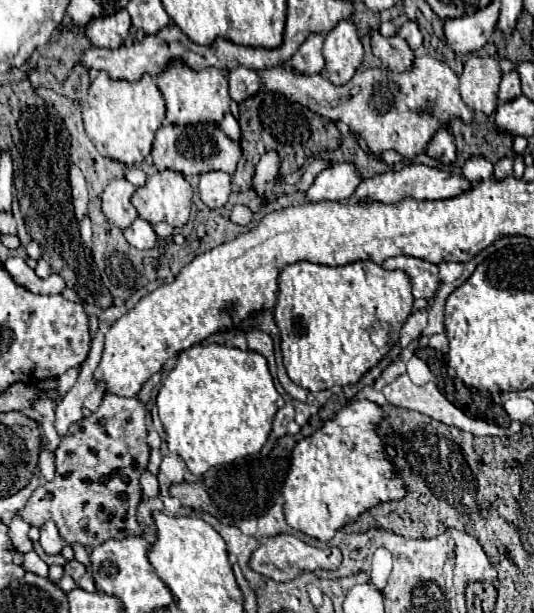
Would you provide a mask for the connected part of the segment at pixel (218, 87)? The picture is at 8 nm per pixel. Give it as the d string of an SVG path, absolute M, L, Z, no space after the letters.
M172 63L164 73L158 75L158 89L166 101L166 121L172 125L196 125L212 123L218 125L226 113L230 113L228 79L224 71L208 67L202 71L192 71L184 63Z

